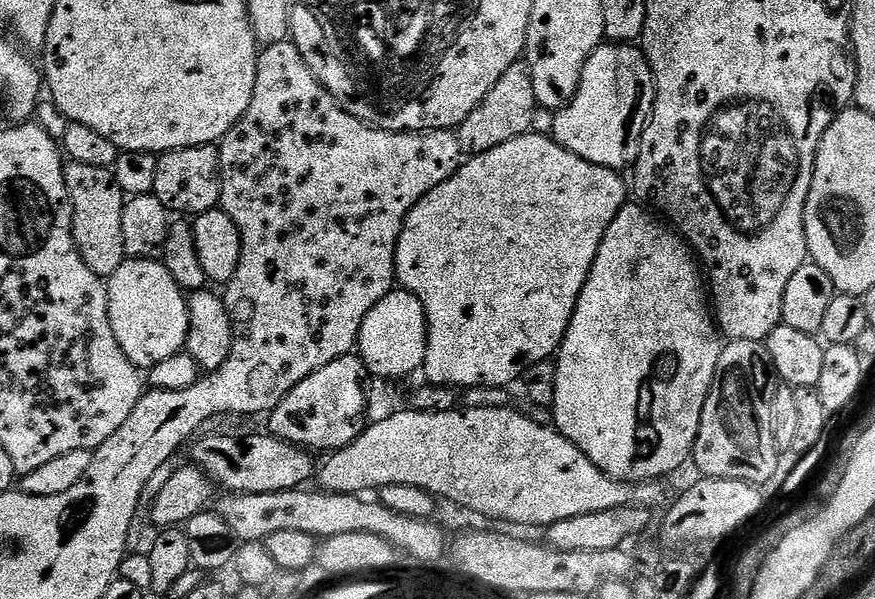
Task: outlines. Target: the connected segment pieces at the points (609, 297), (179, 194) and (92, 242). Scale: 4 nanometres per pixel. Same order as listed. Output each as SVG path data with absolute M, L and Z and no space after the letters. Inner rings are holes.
M625 203L624 208L618 210L614 222L610 222L602 238L602 246L598 246L598 254L594 258L594 266L590 270L586 286L582 286L582 294L570 318L570 326L566 330L559 353L554 360L557 378L550 416L552 420L556 419L554 421L556 431L561 432L570 442L574 442L574 446L578 446L578 450L582 450L582 454L586 454L586 458L590 458L590 462L594 462L594 466L602 470L602 474L627 484L645 484L647 480L659 481L664 478L660 476L668 476L671 472L678 471L684 463L687 465L691 461L694 442L698 438L698 426L702 422L702 410L712 389L724 344L722 333L714 319L713 309L710 307L710 296L706 291L706 276L695 251L688 241L673 231L663 219L655 220L648 213L651 211L647 207L632 203Z
M199 144L193 148L175 148L157 159L151 195L168 208L169 213L195 218L211 212L220 202L220 150L216 144Z
M69 163L64 170L68 197L72 199L72 237L76 239L76 249L81 258L102 278L107 278L118 270L125 262L124 243L122 242L122 210L126 193L118 186L112 168L99 168L98 166L82 166L81 164Z

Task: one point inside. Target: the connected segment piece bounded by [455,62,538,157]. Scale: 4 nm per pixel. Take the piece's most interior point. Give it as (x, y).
(509, 110)

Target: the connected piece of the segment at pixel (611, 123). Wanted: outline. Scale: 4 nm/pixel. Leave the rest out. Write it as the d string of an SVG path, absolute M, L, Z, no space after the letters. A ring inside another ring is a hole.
M605 42L582 66L571 102L555 113L550 135L566 150L603 168L631 169L636 163L642 134L652 116L656 83L643 47L632 42Z

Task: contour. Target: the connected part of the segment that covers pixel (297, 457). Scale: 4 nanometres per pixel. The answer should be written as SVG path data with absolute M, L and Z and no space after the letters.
M271 434L264 436L204 436L191 445L191 463L205 473L213 485L224 487L225 493L241 492L242 494L266 494L267 492L281 492L291 488L307 485L308 479L313 479L314 464L312 468L313 453L309 449L280 440Z

